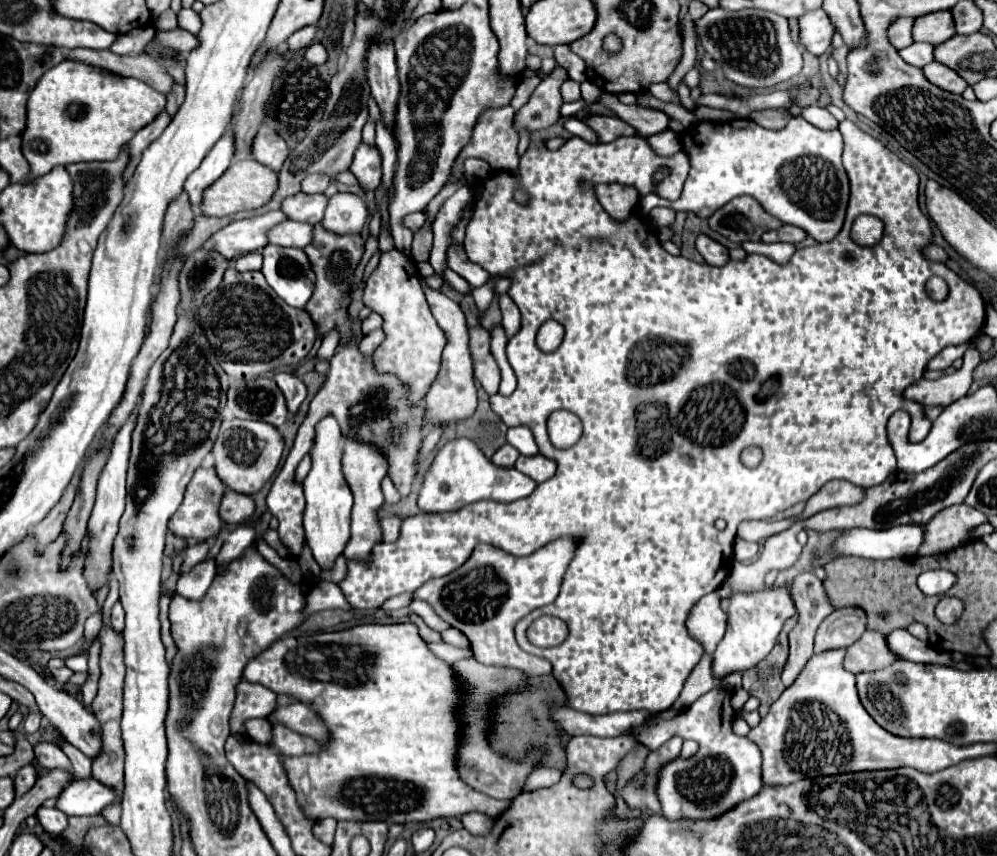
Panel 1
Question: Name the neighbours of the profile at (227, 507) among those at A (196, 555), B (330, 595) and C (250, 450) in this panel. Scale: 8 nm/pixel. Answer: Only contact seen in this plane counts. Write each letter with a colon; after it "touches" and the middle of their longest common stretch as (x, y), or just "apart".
A: apart
B: apart
C: touches (239, 491)

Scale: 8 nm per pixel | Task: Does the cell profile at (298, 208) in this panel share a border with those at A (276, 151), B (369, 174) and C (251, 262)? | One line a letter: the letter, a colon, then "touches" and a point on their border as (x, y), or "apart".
A: apart
B: apart
C: apart

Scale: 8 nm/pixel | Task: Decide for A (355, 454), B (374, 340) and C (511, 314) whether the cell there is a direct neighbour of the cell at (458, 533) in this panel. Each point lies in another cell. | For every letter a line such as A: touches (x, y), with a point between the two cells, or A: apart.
A: touches (369, 555)
B: apart
C: touches (518, 311)

